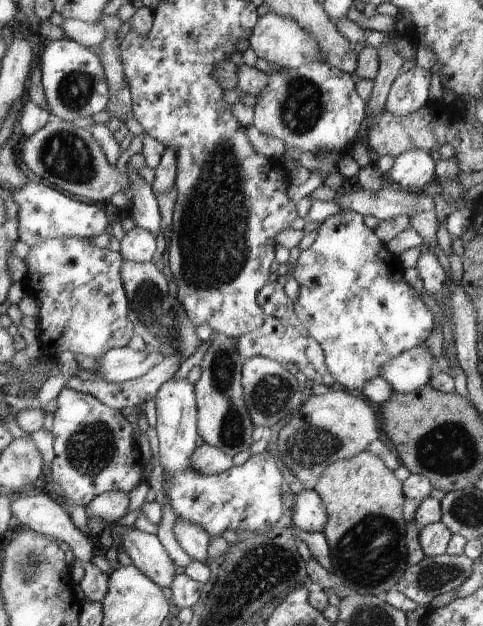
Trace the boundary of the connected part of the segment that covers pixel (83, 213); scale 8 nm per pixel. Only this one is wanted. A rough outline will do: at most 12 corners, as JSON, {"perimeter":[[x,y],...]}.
{"perimeter":[[42,183],[14,190],[16,237],[94,238],[112,220]]}

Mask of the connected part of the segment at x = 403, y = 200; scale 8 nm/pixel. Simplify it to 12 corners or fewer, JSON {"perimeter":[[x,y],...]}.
{"perimeter":[[386,185],[335,198],[342,211],[386,221],[435,210],[433,195]]}

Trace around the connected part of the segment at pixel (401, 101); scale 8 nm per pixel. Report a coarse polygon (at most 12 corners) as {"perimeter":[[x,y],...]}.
{"perimeter":[[417,65],[390,88],[386,111],[418,112],[429,101],[431,73]]}

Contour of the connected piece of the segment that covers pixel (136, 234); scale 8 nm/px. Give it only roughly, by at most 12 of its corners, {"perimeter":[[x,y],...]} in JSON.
{"perimeter":[[134,227],[120,242],[124,260],[152,261],[156,239]]}

